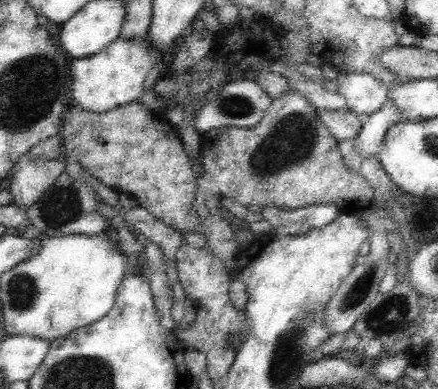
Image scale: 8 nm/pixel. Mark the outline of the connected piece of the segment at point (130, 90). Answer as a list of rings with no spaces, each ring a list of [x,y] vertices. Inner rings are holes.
[[[118,38],[104,50],[70,64],[70,101],[78,103],[84,110],[104,114],[125,104],[138,101],[146,74],[154,66],[155,54],[150,52],[147,40],[125,40]]]

